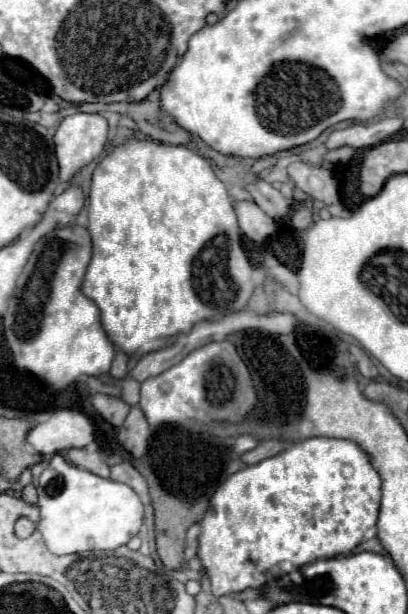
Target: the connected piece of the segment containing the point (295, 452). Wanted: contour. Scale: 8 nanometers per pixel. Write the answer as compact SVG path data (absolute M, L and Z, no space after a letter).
M329 437L305 439L305 441L289 445L285 451L281 451L275 457L269 457L257 465L251 465L251 467L245 467L245 469L233 473L227 481L223 481L217 487L217 491L211 497L209 509L207 509L205 517L201 519L201 535L199 535L199 553L197 555L201 559L201 565L207 573L207 577L211 579L211 589L217 597L219 595L231 595L231 593L245 591L245 589L259 589L265 583L275 581L275 579L279 579L291 571L297 571L299 567L313 563L317 559L335 557L335 555L349 555L361 543L367 529L371 529L377 523L379 501L381 501L381 477L375 471L369 455L365 455L365 451L357 443L353 443L349 439L329 439Z

